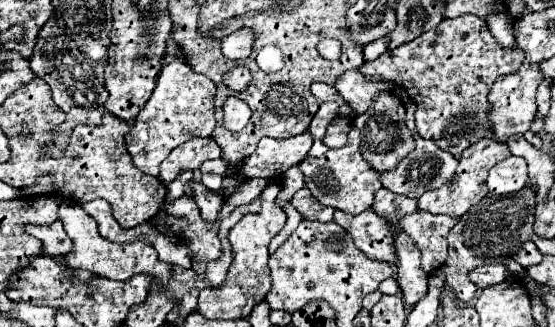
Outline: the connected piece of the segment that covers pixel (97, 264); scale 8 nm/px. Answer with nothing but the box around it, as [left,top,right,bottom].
[60,206,172,284]

